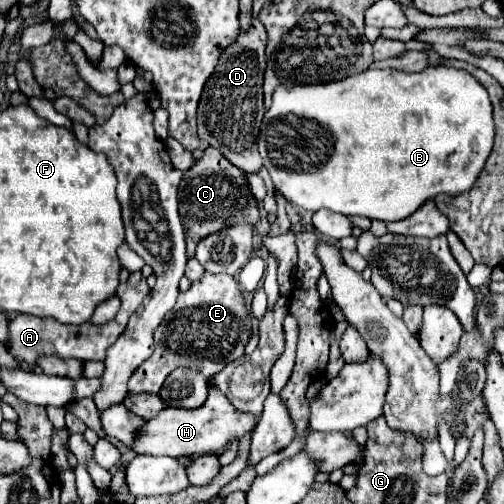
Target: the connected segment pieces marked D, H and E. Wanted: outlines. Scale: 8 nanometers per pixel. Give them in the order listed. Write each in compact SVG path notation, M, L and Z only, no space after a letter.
M257 17L251 19L251 27L247 31L241 31L235 41L223 51L215 71L205 83L205 89L201 93L199 109L197 109L197 135L199 139L207 141L211 147L219 149L235 167L243 169L245 173L255 173L263 167L261 155L257 151L257 137L259 137L259 127L263 119L263 73L267 67L267 31L265 27L257 21Z
M209 387L207 401L197 409L161 409L155 417L145 419L139 433L133 437L131 451L135 455L169 455L169 457L199 457L207 453L223 453L225 445L233 437L241 437L247 431L253 431L255 417L243 415L237 411L229 399L217 389Z
M205 271L189 291L179 293L175 307L165 315L155 329L153 355L133 371L129 379L131 393L159 393L165 377L177 367L193 367L207 379L219 373L227 363L237 361L243 355L247 339L251 337L251 321L245 307L241 285L235 277L215 275Z

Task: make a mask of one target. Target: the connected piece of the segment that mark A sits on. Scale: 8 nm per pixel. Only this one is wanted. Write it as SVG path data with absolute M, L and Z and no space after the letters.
M141 281L139 285L127 285L121 283L117 289L117 295L121 299L121 309L115 319L107 321L105 325L93 325L93 323L81 323L81 325L63 325L53 317L35 317L35 315L17 315L15 319L9 321L9 341L5 343L7 351L13 355L13 359L23 365L35 367L41 357L61 357L61 359L81 359L81 361L103 361L105 351L117 341L117 337L123 333L127 327L127 321L131 313L143 303L143 299L151 293L149 285Z

